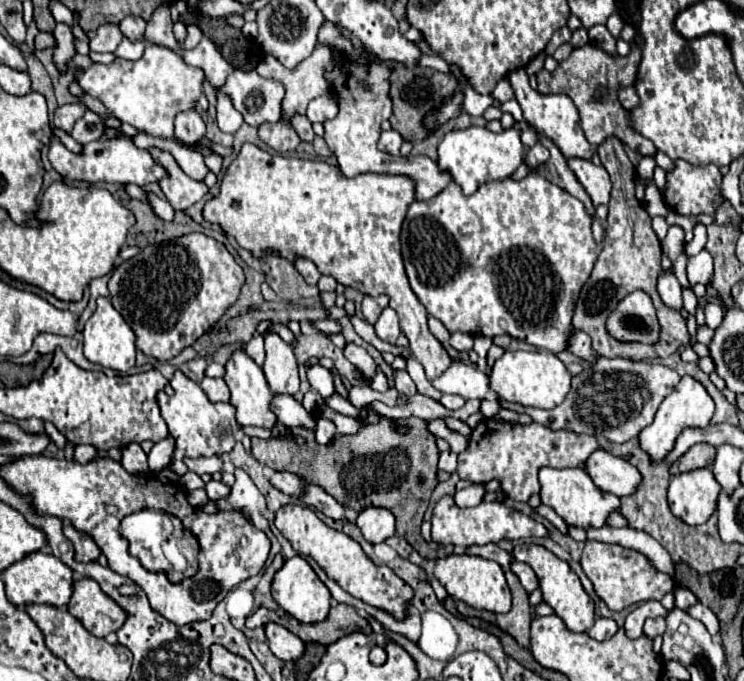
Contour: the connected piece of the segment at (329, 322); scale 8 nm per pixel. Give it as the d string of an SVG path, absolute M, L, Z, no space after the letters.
M316 319L312 321L316 329L320 329L322 333L338 333L340 331L340 325L334 321L334 319Z

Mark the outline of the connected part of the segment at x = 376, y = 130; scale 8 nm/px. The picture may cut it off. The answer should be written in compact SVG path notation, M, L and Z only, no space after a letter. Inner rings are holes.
M348 61L340 71L328 73L328 81L338 95L340 113L324 123L326 143L330 151L338 159L338 167L346 177L356 177L362 173L384 173L384 175L406 175L414 181L416 199L428 201L438 195L452 177L448 173L440 173L436 161L428 157L394 157L378 149L380 139L380 123L392 115L392 101L388 95L388 75L390 69L374 63L354 63ZM362 85L370 85L370 91L364 91Z

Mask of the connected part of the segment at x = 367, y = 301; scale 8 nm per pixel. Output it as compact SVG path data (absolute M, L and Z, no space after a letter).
M378 295L378 297L364 297L364 301L362 301L362 315L364 315L364 319L368 321L368 323L376 323L376 319L378 319L378 315L382 313L382 309L388 305L388 297L386 295Z

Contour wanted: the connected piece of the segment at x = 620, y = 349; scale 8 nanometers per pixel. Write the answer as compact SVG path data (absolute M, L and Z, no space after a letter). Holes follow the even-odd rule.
M606 137L606 141L602 145L598 145L598 157L600 157L604 169L608 171L608 175L612 179L610 213L608 213L604 247L602 247L596 263L594 263L594 271L592 271L590 279L586 281L586 285L580 291L580 297L578 297L576 309L574 309L574 317L572 317L572 325L590 335L592 349L598 355L626 357L626 359L634 359L634 361L640 361L640 359L646 359L646 357L668 357L676 349L680 349L682 345L688 345L690 333L686 329L686 321L682 319L682 315L674 309L668 309L660 301L660 295L656 291L656 283L658 283L658 277L662 273L662 267L660 267L662 247L660 247L660 241L658 241L656 233L652 231L650 215L646 213L644 205L640 201L636 201L636 197L634 197L636 169L630 163L622 141L618 141L616 137ZM636 289L648 293L654 307L656 307L656 317L658 317L658 323L660 323L660 329L662 329L662 333L658 337L658 345L618 341L618 339L610 337L610 333L606 333L608 313L614 309L614 305L618 305L618 301L622 301L622 297L630 295Z

